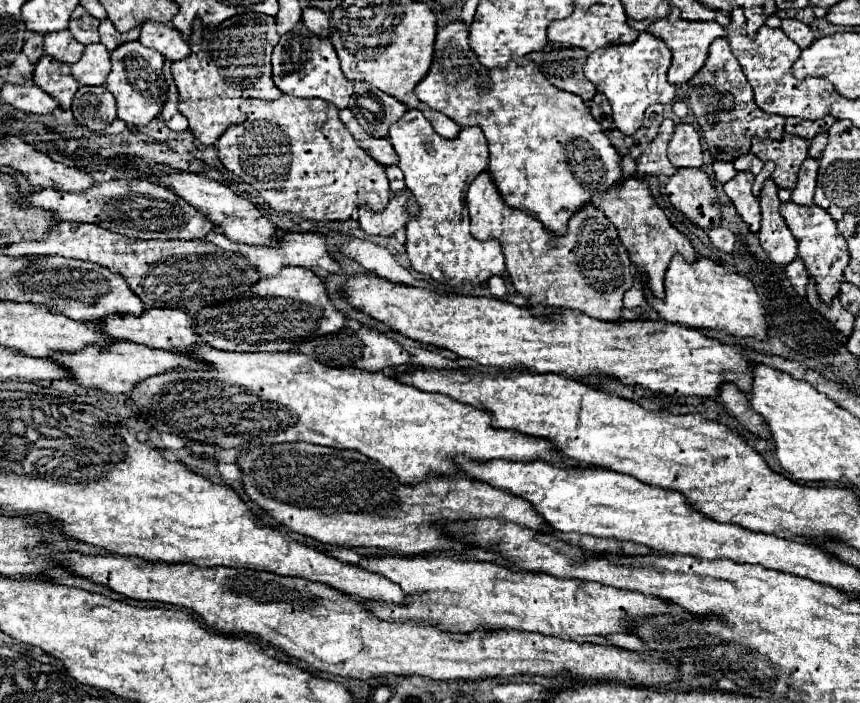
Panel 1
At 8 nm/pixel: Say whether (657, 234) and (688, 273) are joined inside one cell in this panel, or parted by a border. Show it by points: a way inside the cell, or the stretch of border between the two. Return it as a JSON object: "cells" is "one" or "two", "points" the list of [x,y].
{"cells":"two","points":[[656,296],[658,298],[664,297],[665,273],[671,259],[677,253],[682,254],[684,260],[688,262],[695,262],[698,256]]}

